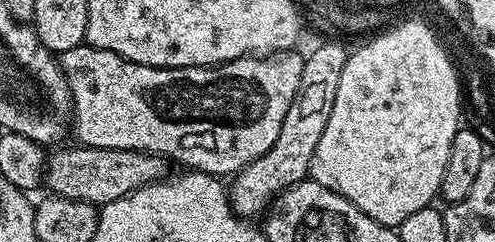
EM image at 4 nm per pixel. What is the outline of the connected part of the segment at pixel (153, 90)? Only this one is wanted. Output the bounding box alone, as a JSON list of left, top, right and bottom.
[60,42,304,178]

